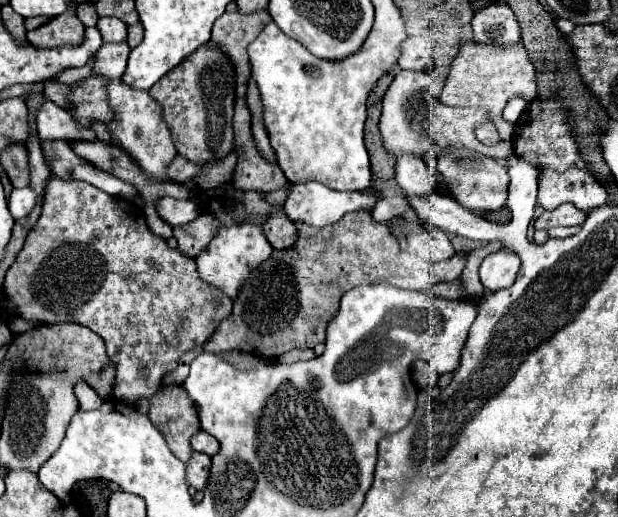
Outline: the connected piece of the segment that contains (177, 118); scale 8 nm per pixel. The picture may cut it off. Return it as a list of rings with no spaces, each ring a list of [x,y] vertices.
[[[209,43],[189,55],[179,67],[159,79],[149,93],[161,103],[163,117],[173,133],[177,153],[197,165],[223,159],[233,149],[233,101],[235,101],[235,73],[221,51]]]

